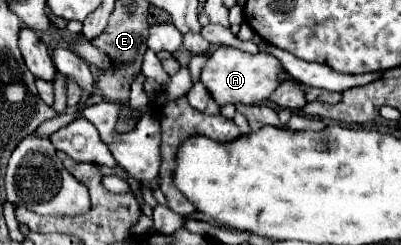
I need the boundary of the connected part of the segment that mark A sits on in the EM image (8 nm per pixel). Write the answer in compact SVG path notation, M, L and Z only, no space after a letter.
M219 47L209 55L209 59L201 71L199 81L205 85L205 89L209 91L209 95L213 97L213 101L219 107L223 107L227 103L231 103L231 105L237 105L237 103L255 105L255 103L265 101L277 89L279 81L275 81L275 77L279 75L279 69L283 69L283 67L273 55L267 55L267 53L249 55L241 49Z

